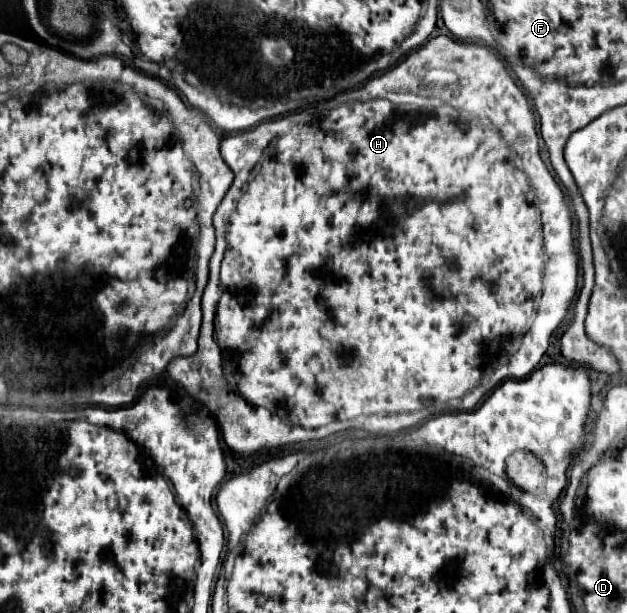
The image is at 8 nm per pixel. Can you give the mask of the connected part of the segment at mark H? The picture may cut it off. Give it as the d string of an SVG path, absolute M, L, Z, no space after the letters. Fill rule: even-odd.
M441 35L441 36L437 36L437 37L435 37L435 38L438 38L438 40L440 40L440 48L447 48L447 52L449 52L449 60L447 60L447 62L449 62L449 70L453 70L453 72L455 72L455 74L457 74L457 76L459 76L459 82L457 82L457 90L455 90L455 94L457 94L457 100L459 100L459 106L461 106L461 108L463 108L463 110L467 110L467 112L471 112L471 114L477 114L477 116L487 116L487 118L489 118L489 120L491 120L491 122L493 122L493 126L495 126L495 128L497 128L497 130L499 130L499 132L501 132L501 134L503 134L503 136L501 136L501 134L499 134L499 132L497 132L497 130L495 130L495 132L493 132L493 130L491 130L491 128L485 128L485 126L477 126L477 128L475 128L475 126L467 126L467 128L465 128L465 126L459 126L459 124L455 124L455 120L451 120L451 118L449 118L449 116L443 116L443 114L441 114L441 110L445 110L445 108L451 108L451 106L443 106L443 108L437 108L437 110L433 110L433 112L419 112L419 110L413 110L413 112L407 112L407 110L401 110L401 108L399 108L399 106L393 106L393 104L391 104L391 102L389 102L389 100L379 100L379 102L375 102L375 100L369 100L369 102L359 102L359 100L351 100L351 102L343 102L343 104L339 104L339 106L335 106L335 108L323 108L323 110L321 110L321 108L313 108L313 110L305 110L305 112L304 112L304 111L299 111L299 113L300 113L300 114L297 114L297 115L299 115L299 116L300 116L300 120L299 120L299 122L297 122L297 116L287 116L287 118L281 118L281 120L273 120L273 122L263 122L263 123L261 123L261 124L259 124L259 126L257 126L257 128L253 128L253 130L245 130L245 132L239 132L239 134L233 134L233 136L229 136L229 138L225 138L225 140L223 140L223 142L221 142L221 156L223 156L223 160L225 160L225 162L227 162L227 166L229 166L229 168L231 168L231 170L233 170L233 174L235 174L235 182L233 182L233 186L231 186L231 188L229 188L229 192L227 192L227 194L225 194L225 198L223 198L223 202L221 202L221 204L219 204L219 208L217 208L217 212L215 212L215 216L213 216L213 224L215 224L215 234L217 234L217 244L215 244L215 252L213 252L213 258L211 258L211 264L209 264L209 268L211 268L211 274L209 274L209 284L207 284L207 288L205 288L205 294L203 294L203 300L201 300L201 310L203 310L203 324L201 324L201 336L199 336L199 350L197 350L197 352L195 352L195 354L193 354L193 356L189 356L189 358L175 358L175 360L171 360L171 364L169 364L169 366L167 366L167 374L169 374L169 378L171 378L171 380L173 380L173 382L174 382L174 383L175 383L175 384L176 384L176 386L177 386L177 387L178 387L178 388L179 388L179 389L181 389L181 390L182 390L182 391L185 391L185 393L187 393L187 396L188 396L188 397L189 397L189 398L191 398L191 401L188 401L188 402L192 402L192 403L194 403L194 404L195 404L195 405L199 405L199 406L202 406L202 407L203 407L203 408L207 408L207 410L209 410L209 412L211 412L211 416L213 416L213 418L215 418L215 420L217 420L217 424L219 424L219 428L221 428L221 434L223 434L223 440L225 440L225 444L227 444L227 446L229 446L229 448L231 448L231 450L235 450L235 452L237 452L237 454L243 454L243 456L251 456L251 454L255 454L255 452L259 452L259 450L267 450L267 448L279 448L279 446L285 446L285 444L293 444L293 442L301 442L301 440L317 440L317 438L325 438L325 436L327 436L327 434L331 434L331 432L335 432L335 430L337 430L337 428L335 428L335 426L337 426L337 424L329 424L329 426L325 426L325 428L319 428L319 430L307 430L307 428L301 428L301 426L291 426L291 424L287 424L287 422L283 422L283 420L281 420L281 418L279 418L279 416L273 416L273 414L269 414L269 410L271 410L271 412L275 412L275 410L277 410L277 402L279 402L279 400L283 400L283 392L285 392L285 388L286 388L286 389L287 389L287 390L286 390L286 394L285 394L285 400L286 400L286 402L291 402L291 395L295 395L295 398L296 398L296 389L295 389L295 391L294 391L294 393L292 393L292 394L291 394L291 387L289 387L289 389L288 389L288 388L287 388L287 384L289 384L289 378L307 378L307 374L313 374L313 378L315 378L315 386L317 386L317 388L319 388L319 392L321 392L321 396L323 396L323 398L325 398L325 400L327 400L327 402L331 402L331 404L333 404L333 406L335 406L335 410L337 410L337 418L339 418L339 416L341 416L341 414L345 414L345 420L347 420L347 418L349 418L349 416L351 416L351 418L355 418L355 416L361 416L361 414L375 414L375 412L389 412L389 414L403 414L403 412L417 412L417 410L423 410L423 408L431 408L431 406L435 406L435 404L447 404L447 408L451 408L451 410L469 410L469 402L480 402L480 400L482 400L482 399L483 399L483 398L484 398L484 397L485 397L485 396L487 396L487 395L488 395L488 394L487 394L487 393L490 393L490 392L492 392L492 391L493 391L493 389L494 389L494 388L495 388L495 387L497 387L497 386L498 386L498 385L499 385L499 384L500 384L500 378L488 378L488 375L487 375L487 371L481 371L481 368L484 368L484 367L483 367L483 365L482 365L482 364L483 364L483 358L481 358L481 348L483 348L483 344L489 344L489 342L491 342L491 340L495 340L495 338L503 338L503 336L511 336L511 334L513 334L513 332L515 332L515 330L517 330L517 332L521 332L521 330L525 330L525 324L527 324L527 306L529 306L529 302L531 302L531 300L533 300L533 294L539 294L539 290L543 290L543 292L541 292L541 298L539 298L539 304L537 304L537 316L535 316L535 322L533 322L533 326L531 326L531 330L529 330L529 332L527 332L527 334L525 334L525 336L523 336L523 342L521 342L521 348L519 348L519 350L517 350L517 354L513 354L513 358L511 358L511 364L509 364L509 366L507 366L507 378L527 378L527 376L529 376L529 374L531 374L531 372L533 372L533 370L535 370L535 366L537 366L537 364L539 364L539 360L541 360L541 358L543 358L543 354L545 354L545 352L547 352L547 348L549 348L549 338L551 338L551 334L553 334L553 332L555 332L555 328L557 328L557 326L559 326L559 324L561 324L561 320L563 320L563 318L565 318L565 314L567 314L567 308L569 308L569 304L571 304L571 300L573 300L573 296L575 296L575 292L577 292L577 254L575 254L575 246L573 246L573 232L571 232L571 214L569 214L569 208L567 208L567 204L565 204L565 198L563 198L563 192L561 192L561 188L559 188L559 184L557 184L557 182L555 182L555 178L553 178L553 176L551 176L551 174L549 174L549 170L547 170L547 166L545 166L545 164L543 164L543 160L541 160L541 156L539 156L539 140L537 140L537 130L536 130L536 122L535 122L535 121L536 121L536 117L535 117L535 116L533 116L533 112L531 112L531 108L529 108L529 102L527 102L527 98L525 98L525 94L523 94L523 92L521 92L521 88L519 88L519 86L517 86L517 84L515 84L515 80L513 80L513 78L511 78L511 76L509 76L509 72L507 72L507 68L505 68L505 64L503 64L503 62L501 62L501 60L499 60L499 58L497 58L497 56L495 56L495 54L493 54L493 52L491 52L491 50L489 50L489 48L485 48L485 46L481 46L481 44L463 44L463 42L455 42L455 39L452 39L452 38L449 38L449 37L448 37L448 36L445 36L445 35ZM503 138L505 138L505 140L507 140L507 142L509 142L509 144L513 144L513 148L515 148L515 152L517 152L517 154L519 154L519 156L521 156L521 160L523 160L523 172L524 172L524 173L523 173L523 174L527 174L527 178L529 178L529 180L531 180L531 186L533 186L533 190L535 190L535 194L537 194L537 198L539 198L539 202L541 202L541 203L539 203L539 204L536 204L536 205L534 205L534 206L535 206L535 207L534 207L534 208L533 208L533 204L529 204L529 202L527 202L527 196L525 196L525 194L523 194L523 192L519 192L519 186L509 186L509 184L511 184L511 182L509 182L509 180L507 180L507 178L509 178L509 176L503 176L503 174L497 174L497 166L499 166L499 164L495 164L495 156L497 156L497 152L499 152L499 154L505 154L505 152L509 152L509 146L507 146L507 144L505 144L505 140L503 140ZM265 148L267 148L267 152L265 152L265 156L263 156L263 164L261 164L261 170L259 170L259 174L257 174L257 176L255 176L255 180L253 180L253 182L249 182L249 186L247 186L247 190L245 190L245 194L243 194L243 188L245 188L245 184L247 184L247 178L249 178L249 172L251 172L251 170L253 170L253 168L255 168L255 164L257 164L257 160L259 160L259 158L261 158L261 154L263 154L263 150L265 150ZM465 160L471 160L471 162L473 162L473 166L471 166L471 168L467 168L467 164L465 164ZM491 176L495 176L495 178L493 178L493 182L495 182L495 186L499 186L499 188L495 188L495 190L487 190L487 186L491 186L491 184L487 184L487 182L489 182L489 180L491 180ZM371 180L383 180L383 194L375 194L375 198L371 198L371 194L363 194L363 190L367 190L367 186L371 186ZM235 206L237 206L237 212L236 212L236 214L235 214L235 216L231 216L231 212L233 212L233 210L235 210ZM541 218L543 218L543 234L545 234L545 248L543 248L543 246L541 246L541 242L543 242L543 234L541 234L541 232L539 232L539 228L537 228L537 222L541 222ZM445 250L451 250L451 260L453 260L453 258L455 258L455 260L457 260L457 262L455 262L455 266L459 266L459 274L455 274L455 270L447 270L447 268L449 268L449 262L451 262L451 260L449 260L449 258L447 258L447 252L445 252ZM543 264L544 264L544 267L543 267L543 268L542 268L542 269L541 269L541 270L542 270L542 273L544 273L544 274L543 274L543 280L541 280L541 278L535 278L535 272L533 272L533 278L529 278L529 276L531 276L531 274L525 274L525 268L541 268L541 266L543 266ZM255 346L261 346L261 352L265 352L265 354L255 354ZM221 354L223 354L223 370L225 370L225 372L227 372L227 374L231 374L231 376L233 376L233 380L235 380L235 384L237 384L237 392L239 392L239 394L241 394L241 396L243 396L243 398L245 398L245 400L247 400L247 402L249 402L249 404L251 404L251 406L247 406L247 404L245 404L245 400L243 400L243 398L241 398L241 396L237 396L237 394L233 394L233 392L229 392L229 390L227 390L227 380L225 380L225 376L223 376L223 370L221 370Z

